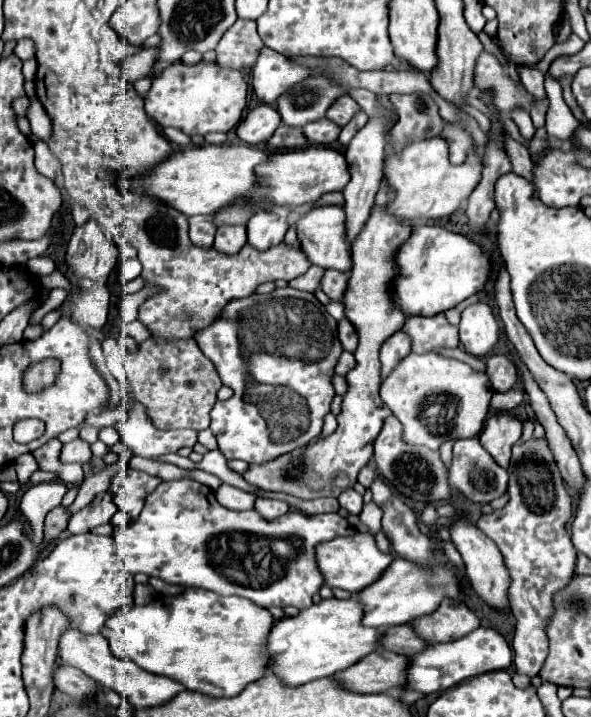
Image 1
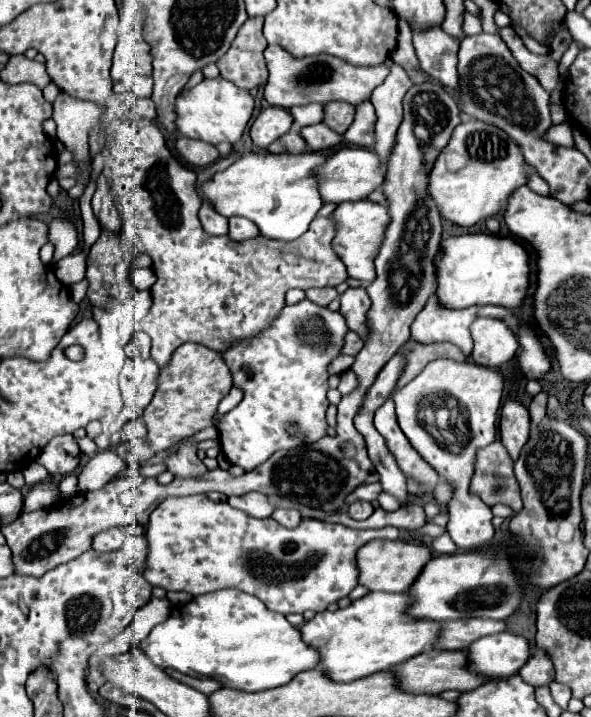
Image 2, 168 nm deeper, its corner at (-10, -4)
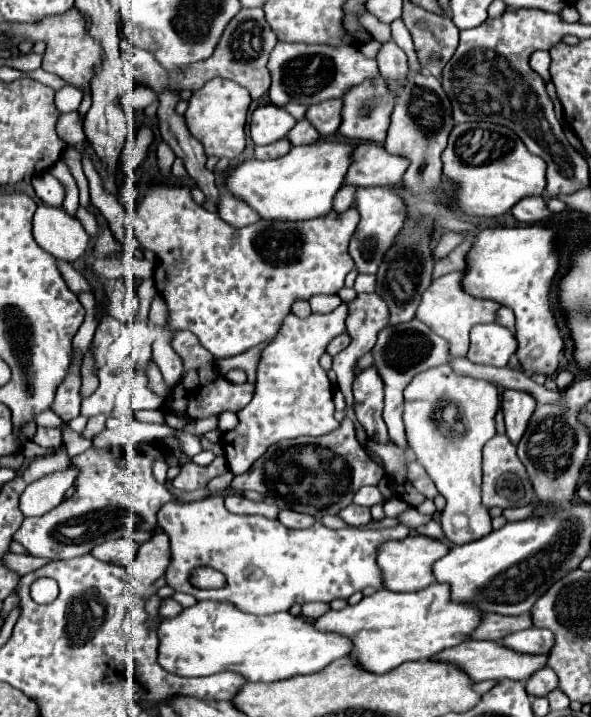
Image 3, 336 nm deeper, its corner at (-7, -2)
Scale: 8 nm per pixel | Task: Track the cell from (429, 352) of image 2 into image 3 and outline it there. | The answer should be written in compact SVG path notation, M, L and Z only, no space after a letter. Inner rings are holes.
M412 318L410 322L402 322L396 326L386 326L384 330L380 330L378 334L378 342L372 348L372 356L374 356L374 368L378 370L380 378L384 380L384 390L386 390L386 398L384 398L384 422L388 426L390 438L394 444L398 446L406 446L406 436L404 436L404 422L402 422L402 412L404 412L404 388L410 384L410 380L420 374L422 370L428 370L432 366L440 366L440 364L448 364L448 342L440 336L436 336L434 332L428 330L428 326L424 326L424 322L420 322L418 318Z

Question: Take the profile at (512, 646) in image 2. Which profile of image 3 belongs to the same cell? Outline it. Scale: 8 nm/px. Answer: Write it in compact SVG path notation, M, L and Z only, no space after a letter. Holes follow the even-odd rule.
M528 628L528 630L520 630L516 634L510 634L500 642L504 646L508 646L512 650L520 650L524 654L548 654L548 650L552 648L552 642L554 642L554 634L544 628Z

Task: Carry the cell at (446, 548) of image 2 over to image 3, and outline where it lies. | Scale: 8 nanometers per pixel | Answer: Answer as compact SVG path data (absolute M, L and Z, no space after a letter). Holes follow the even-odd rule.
M432 520L432 522L426 522L424 526L418 526L416 532L418 534L424 534L424 536L430 536L430 538L436 538L436 540L442 540L444 538L444 532L442 532L438 520Z

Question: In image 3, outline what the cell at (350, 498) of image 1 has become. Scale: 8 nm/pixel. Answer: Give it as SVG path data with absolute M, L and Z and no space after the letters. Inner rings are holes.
M350 504L348 508L340 510L340 518L342 518L348 526L366 526L368 522L372 522L370 508L356 506L356 504Z

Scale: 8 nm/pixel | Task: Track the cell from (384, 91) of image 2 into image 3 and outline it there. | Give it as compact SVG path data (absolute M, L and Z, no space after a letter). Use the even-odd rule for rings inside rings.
M388 40L380 46L378 56L376 56L380 74L388 80L392 90L398 90L404 86L406 76L408 76L408 64L406 64L406 54L404 50L394 42Z

